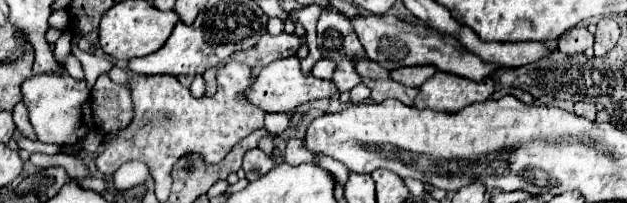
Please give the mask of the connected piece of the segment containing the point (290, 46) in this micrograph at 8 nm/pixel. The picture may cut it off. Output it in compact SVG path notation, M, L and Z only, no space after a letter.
M266 33L260 37L260 41L252 49L235 52L232 55L239 55L237 58L239 62L250 65L254 71L260 71L264 65L276 59L286 59L290 55L296 55L298 47L300 47L300 39L296 35L280 33L272 37Z

